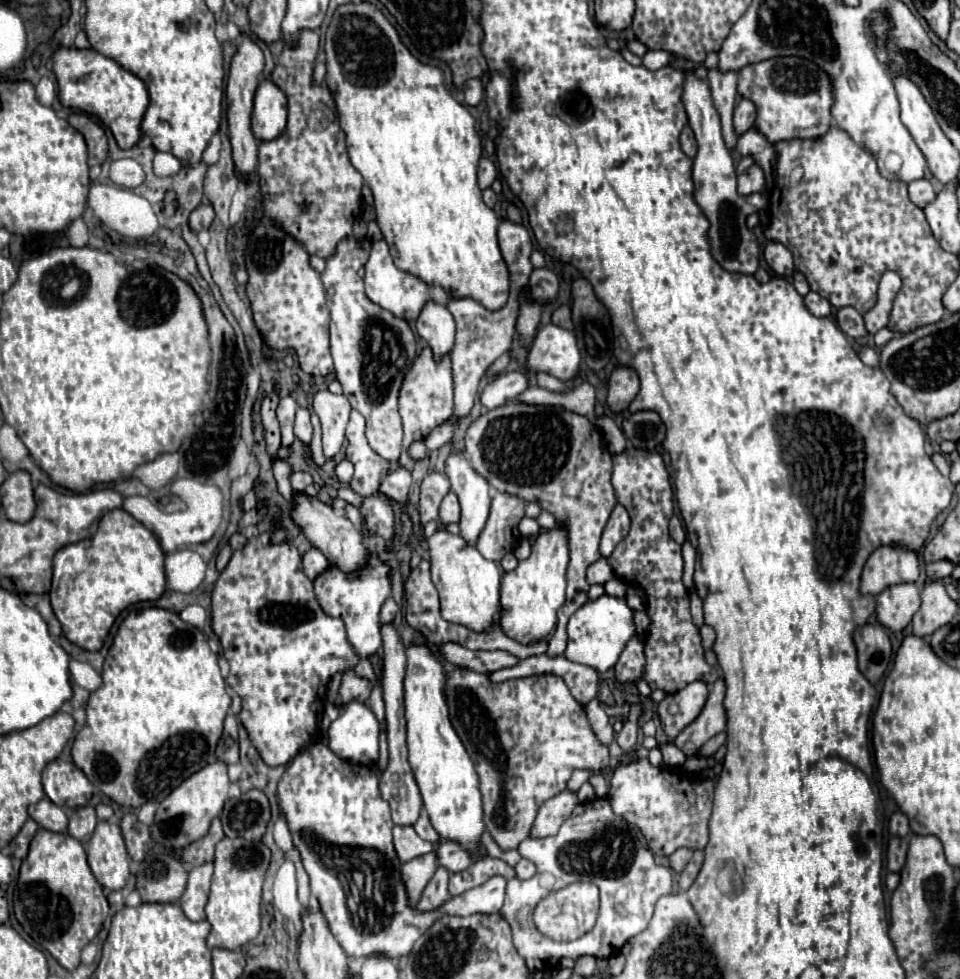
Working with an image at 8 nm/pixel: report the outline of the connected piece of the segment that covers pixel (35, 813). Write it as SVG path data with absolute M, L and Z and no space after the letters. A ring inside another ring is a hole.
M44 797L42 801L34 803L28 807L28 815L38 823L42 825L44 829L48 831L56 831L56 833L66 833L68 829L68 817L66 813L54 805L48 797Z

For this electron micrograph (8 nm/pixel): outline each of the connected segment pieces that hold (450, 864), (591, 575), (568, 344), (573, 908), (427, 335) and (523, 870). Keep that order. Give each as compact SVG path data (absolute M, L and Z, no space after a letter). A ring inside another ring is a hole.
M442 841L438 847L438 863L446 867L450 873L456 873L456 871L464 871L472 863L472 857L460 843Z
M602 557L602 559L598 559L596 563L592 563L590 567L588 567L588 573L586 573L586 581L590 583L590 585L594 585L594 583L598 583L598 585L604 585L606 581L610 581L614 577L614 571L612 571L612 567L608 565L608 561Z
M548 323L538 329L528 351L526 367L530 371L546 371L560 381L570 381L580 367L580 351L574 331Z
M572 883L560 891L550 893L544 897L536 909L534 909L534 925L540 933L554 941L572 941L588 933L598 917L600 909L600 899L598 899L598 889L592 883Z
M428 301L416 319L416 331L428 341L436 357L450 353L454 345L454 317L446 305Z
M520 859L514 869L516 869L516 877L518 877L518 879L530 879L530 877L536 873L534 863L528 861L528 859Z

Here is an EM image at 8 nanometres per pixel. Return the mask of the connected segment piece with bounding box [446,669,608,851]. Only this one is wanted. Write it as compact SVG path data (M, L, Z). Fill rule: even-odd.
M454 669L452 673L448 673L446 699L452 725L462 737L462 743L470 759L474 761L476 773L480 777L484 825L502 851L516 849L520 841L530 837L530 827L540 805L566 789L568 777L574 769L602 771L608 767L608 747L602 745L594 735L584 707L570 695L564 681L552 673L510 679L494 685L484 673Z

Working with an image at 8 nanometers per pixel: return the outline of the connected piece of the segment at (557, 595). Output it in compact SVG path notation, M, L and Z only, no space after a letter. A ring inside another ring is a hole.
M556 527L552 531L540 533L532 545L532 555L518 563L518 567L506 573L500 589L500 627L506 637L518 643L536 643L542 641L556 627L556 613L566 601L566 565L568 565L568 537L566 531Z

